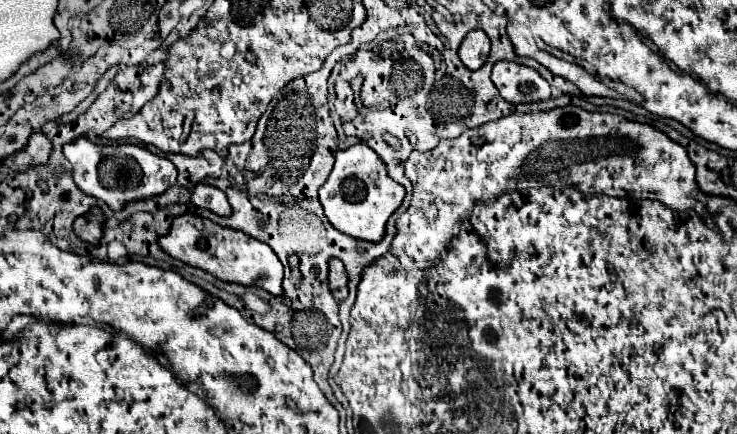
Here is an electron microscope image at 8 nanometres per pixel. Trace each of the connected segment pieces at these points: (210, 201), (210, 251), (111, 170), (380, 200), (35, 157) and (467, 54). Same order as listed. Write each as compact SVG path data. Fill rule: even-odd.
M198 185L198 187L194 187L194 191L192 191L192 203L196 207L210 209L212 213L216 213L220 217L230 217L232 215L232 207L230 207L226 195L220 189L210 187L210 185Z
M186 213L174 219L170 233L158 239L158 245L162 247L164 253L170 257L198 267L216 279L224 283L238 283L244 287L260 287L266 289L272 295L282 295L282 263L276 257L276 253L262 241L230 229L230 227L220 227L208 219L202 219L198 215Z
M76 139L74 143L68 143L64 147L64 157L72 163L72 177L74 183L78 185L80 191L84 191L86 195L94 195L96 199L102 199L112 211L122 211L128 203L134 201L146 201L152 197L162 195L168 187L176 185L176 167L172 165L172 161L168 161L166 157L154 155L144 147L134 147L134 145L94 145L88 139Z
M364 143L352 145L344 151L336 151L336 163L328 181L320 187L320 203L328 221L342 233L364 239L364 241L382 241L386 233L386 223L390 215L402 205L404 187L396 183L382 159Z
M32 133L24 151L28 151L28 155L32 157L32 165L44 165L52 151L52 143L46 139L46 135Z
M480 29L468 33L466 39L460 45L458 55L460 55L462 63L468 69L472 69L472 71L480 69L486 63L488 55L490 55L490 39L488 39L488 35L484 31L480 31Z

